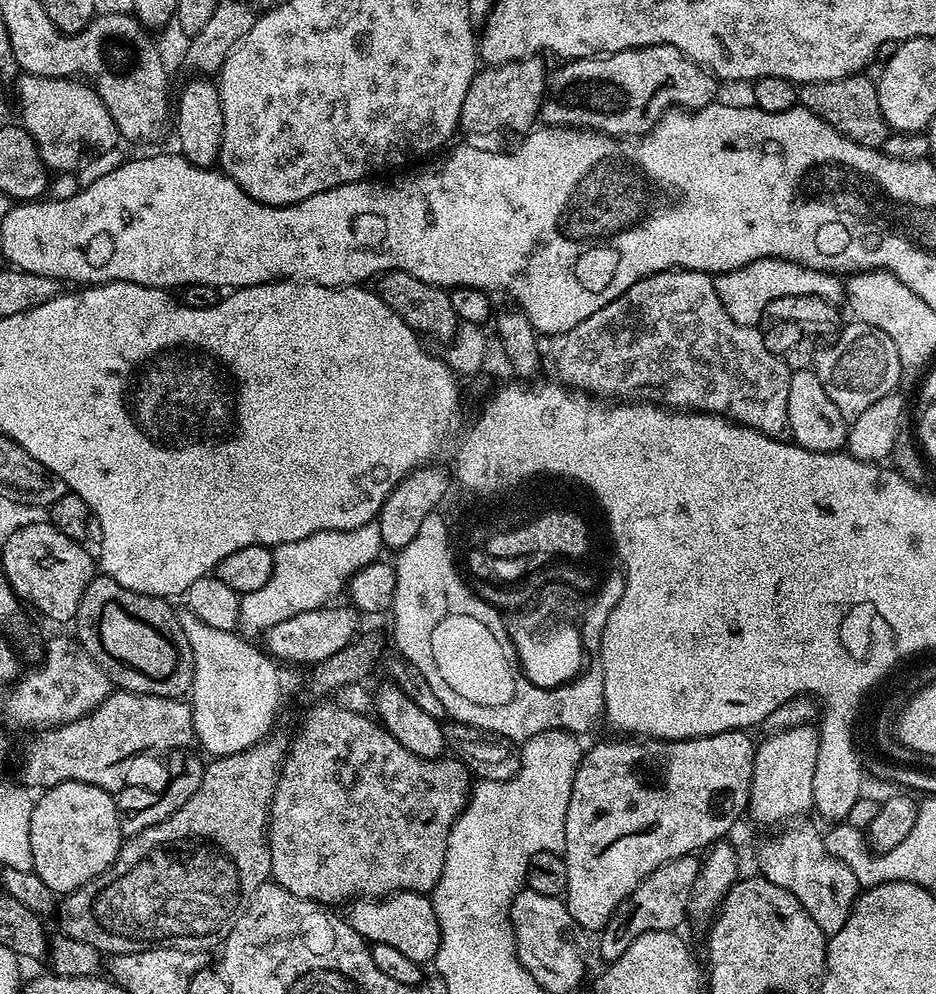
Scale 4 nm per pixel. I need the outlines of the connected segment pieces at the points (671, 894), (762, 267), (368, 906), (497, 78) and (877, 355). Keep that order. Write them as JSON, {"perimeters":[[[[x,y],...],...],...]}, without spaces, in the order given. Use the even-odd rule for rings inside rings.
{"perimeters":[[[[695,855],[683,856],[677,860],[666,862],[658,866],[650,875],[642,881],[638,887],[632,891],[627,900],[614,910],[614,914],[606,922],[606,926],[600,929],[598,939],[600,939],[600,956],[604,962],[611,962],[622,958],[626,954],[626,949],[630,947],[630,942],[647,932],[676,932],[680,923],[685,923],[688,903],[690,902],[690,890],[694,887],[694,878],[698,878],[700,860]]],[[[755,260],[741,268],[721,272],[715,277],[718,298],[726,306],[726,314],[739,324],[759,325],[765,319],[764,311],[774,298],[787,296],[811,296],[817,300],[836,302],[845,295],[845,285],[839,275],[830,272],[819,272],[796,264],[792,260]]],[[[396,892],[383,898],[361,898],[347,905],[346,919],[356,933],[372,944],[394,946],[410,962],[431,965],[438,954],[440,927],[431,899],[423,892]]],[[[540,58],[481,67],[470,82],[470,90],[466,90],[460,128],[463,131],[477,132],[480,136],[488,136],[491,132],[500,132],[508,127],[519,134],[527,133],[537,123],[540,105],[545,99],[546,72],[544,76],[544,64]]],[[[851,323],[835,333],[829,348],[822,349],[820,353],[817,351],[814,356],[814,371],[819,382],[846,418],[862,414],[862,410],[874,406],[878,398],[886,398],[886,394],[897,391],[901,387],[902,373],[898,349],[889,334],[883,333],[878,326]]]]}

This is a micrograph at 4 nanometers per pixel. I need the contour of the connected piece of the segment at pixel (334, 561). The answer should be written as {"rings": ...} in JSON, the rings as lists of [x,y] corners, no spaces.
{"rings":[[[376,522],[365,528],[345,532],[326,530],[310,534],[296,542],[275,545],[272,553],[274,570],[270,574],[270,582],[266,582],[262,590],[246,592],[240,596],[238,624],[245,628],[245,633],[263,634],[270,626],[294,614],[325,607],[335,601],[332,599],[339,592],[341,595],[347,589],[348,580],[355,572],[362,570],[362,566],[381,559],[383,548],[380,526]]]}

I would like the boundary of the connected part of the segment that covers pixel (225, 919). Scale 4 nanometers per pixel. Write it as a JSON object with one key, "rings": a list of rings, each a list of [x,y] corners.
{"rings":[[[269,734],[238,754],[209,759],[204,766],[202,786],[194,790],[186,806],[174,810],[166,822],[127,837],[115,862],[103,874],[63,897],[58,908],[59,931],[112,956],[151,948],[203,953],[208,948],[219,949],[230,930],[234,930],[234,922],[248,909],[254,890],[269,883],[272,874],[268,811],[280,777],[280,765],[290,747],[289,737],[276,735]]]}

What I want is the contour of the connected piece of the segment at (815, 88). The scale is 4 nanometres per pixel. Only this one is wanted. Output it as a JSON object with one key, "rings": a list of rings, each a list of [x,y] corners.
{"rings":[[[857,74],[821,84],[805,84],[799,89],[798,100],[803,107],[816,112],[846,138],[868,148],[880,148],[888,136],[890,137],[890,129],[878,102],[876,85],[866,77],[867,75]]]}

